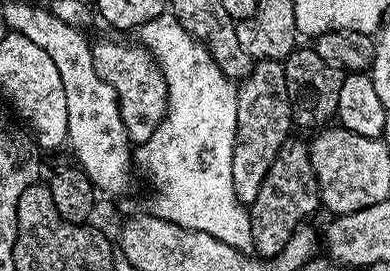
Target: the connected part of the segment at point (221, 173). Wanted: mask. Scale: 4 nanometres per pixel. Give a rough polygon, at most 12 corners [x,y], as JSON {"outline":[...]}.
{"outline":[[174,16],[137,37],[167,115],[134,165],[150,213],[255,248],[233,192],[236,83]]}

